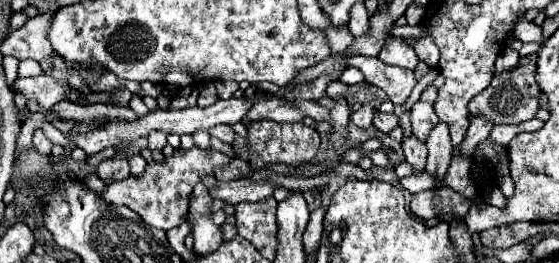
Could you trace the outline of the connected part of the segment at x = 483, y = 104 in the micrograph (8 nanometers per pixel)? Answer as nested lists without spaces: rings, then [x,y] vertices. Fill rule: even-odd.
[[[529,54],[523,56],[513,70],[493,76],[491,84],[471,100],[469,104],[471,116],[485,116],[495,124],[521,124],[525,120],[535,118],[535,112],[539,108],[539,94],[541,94],[535,82],[535,64],[537,64],[537,54]]]

